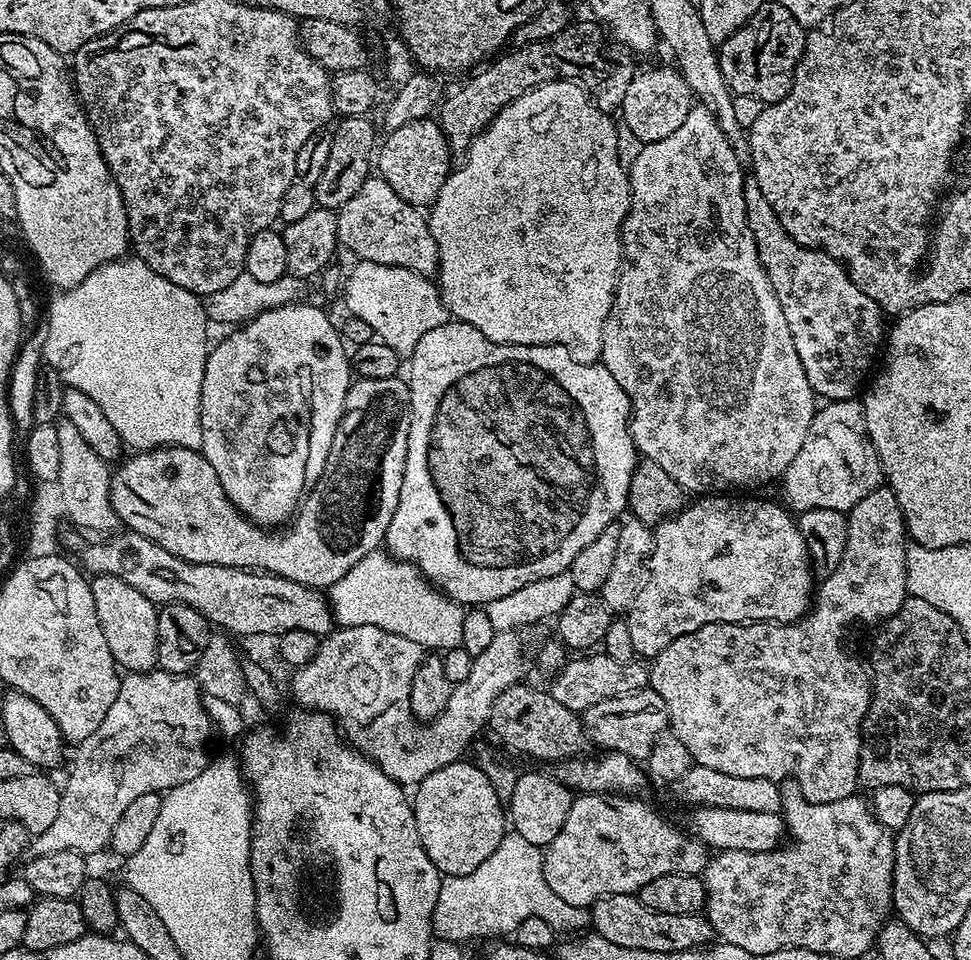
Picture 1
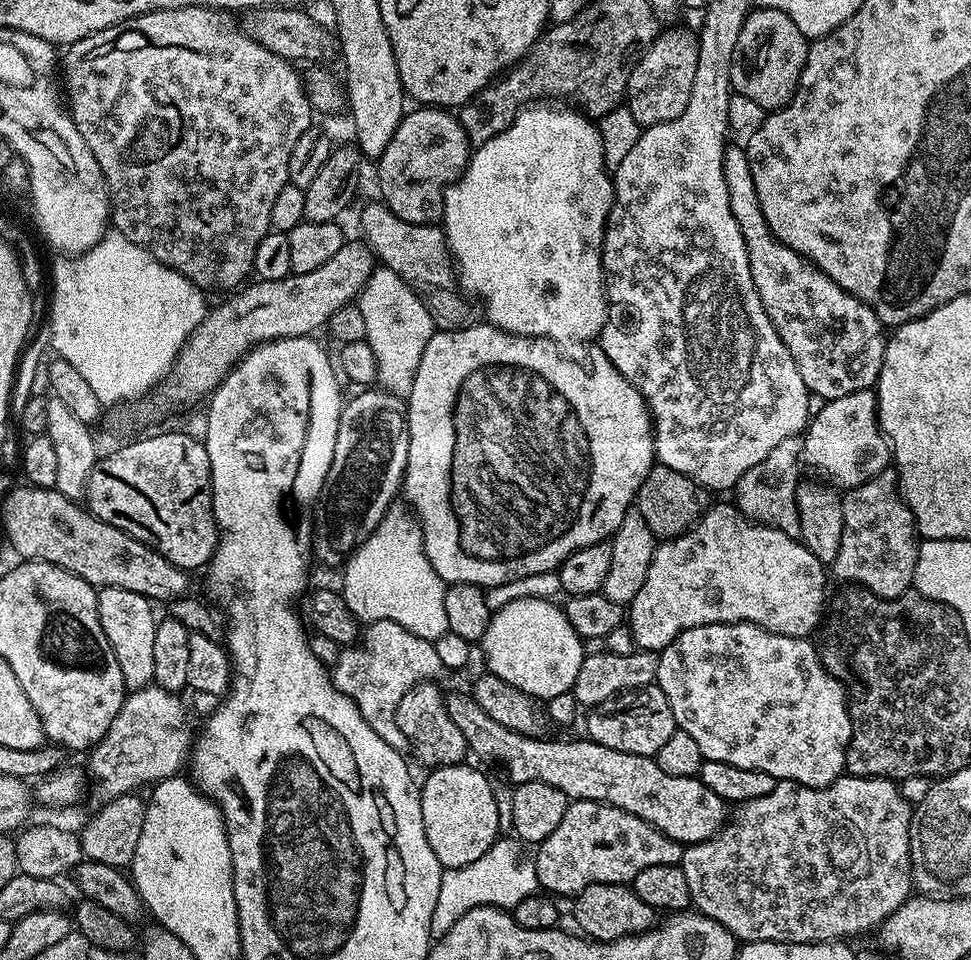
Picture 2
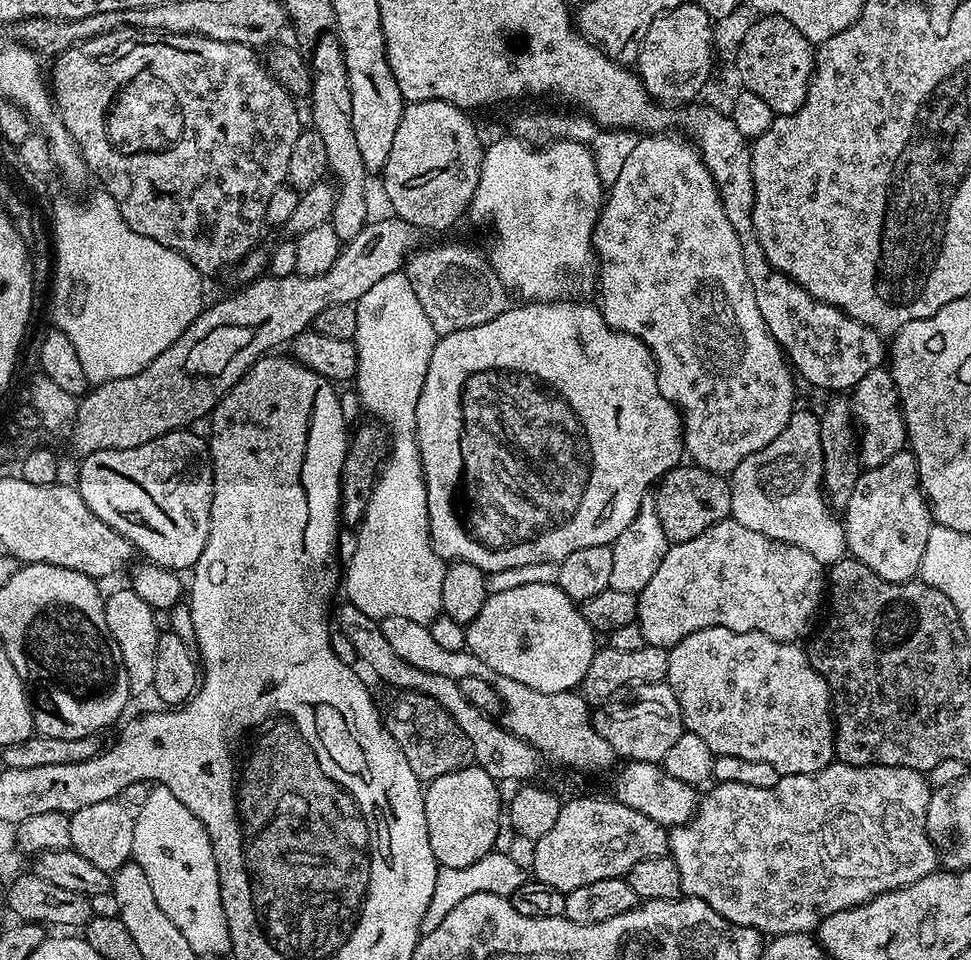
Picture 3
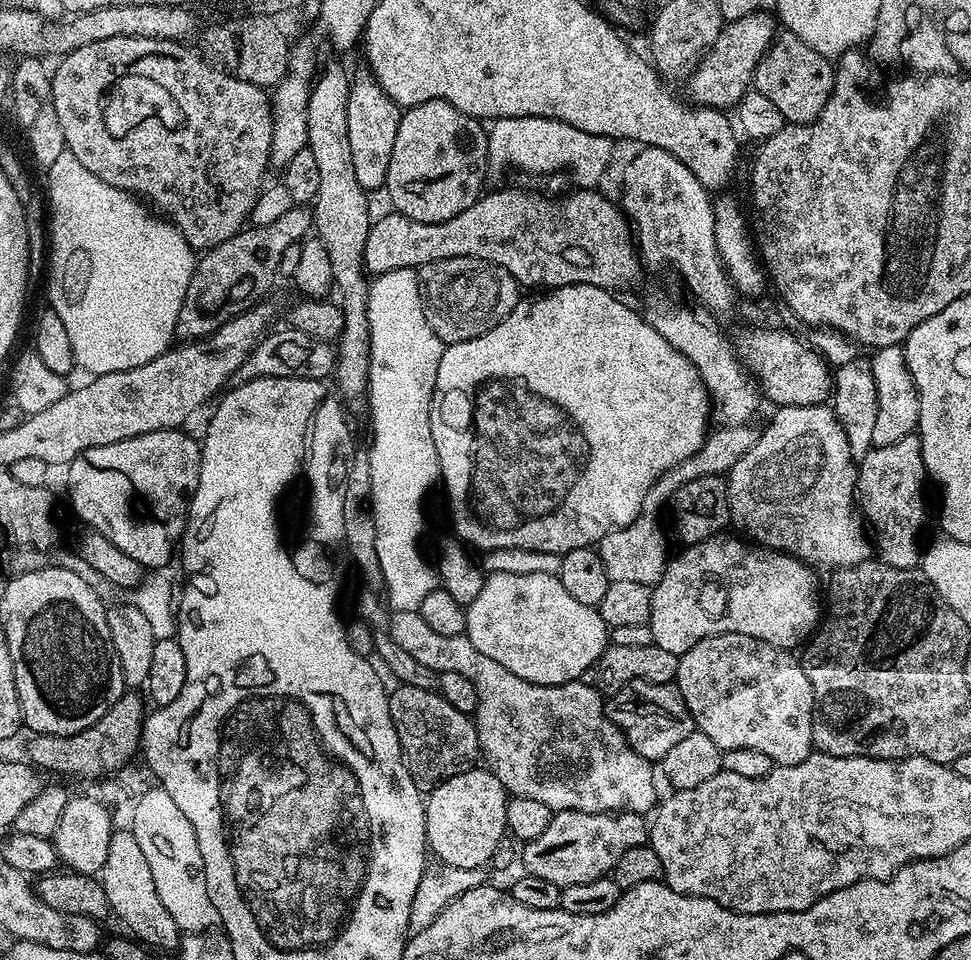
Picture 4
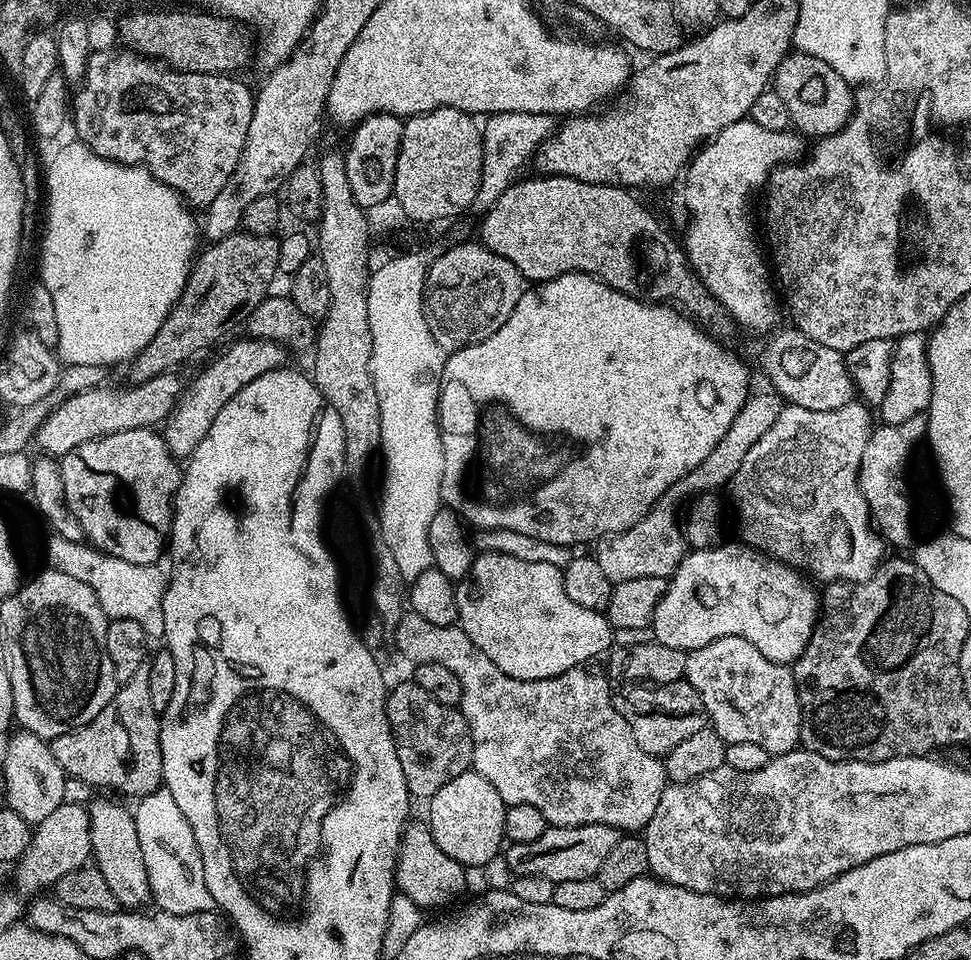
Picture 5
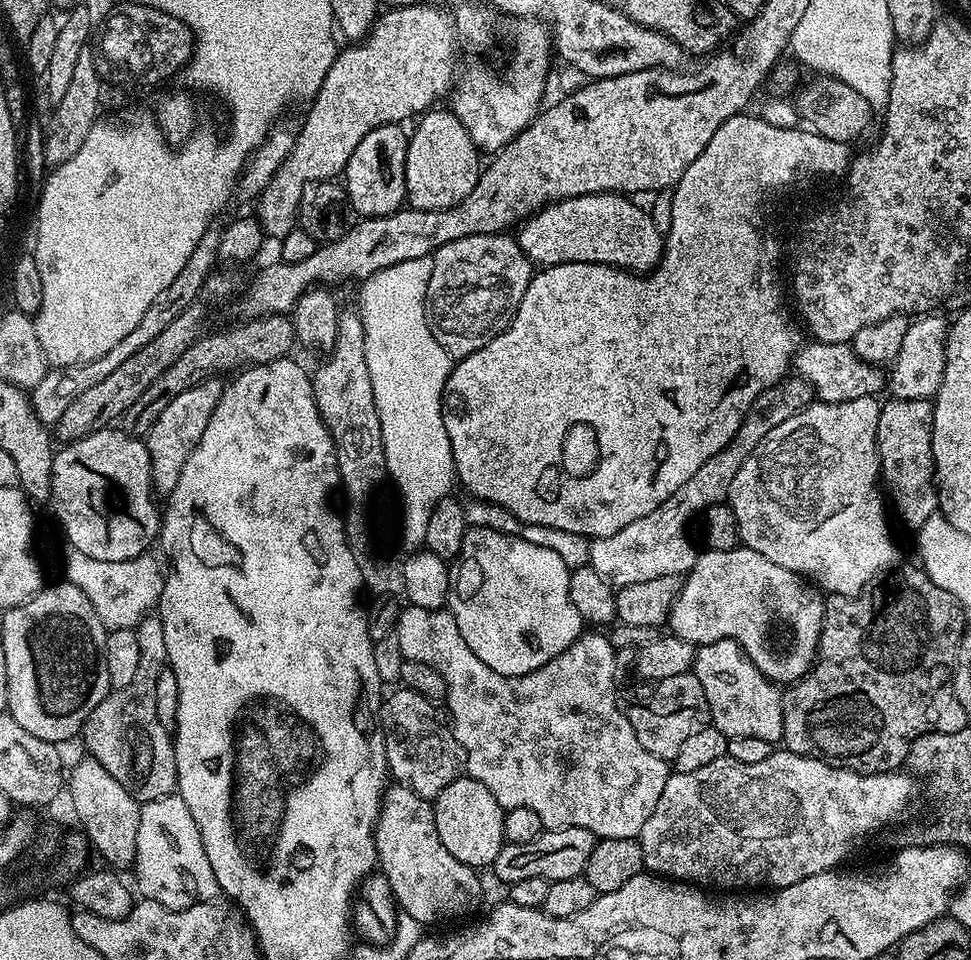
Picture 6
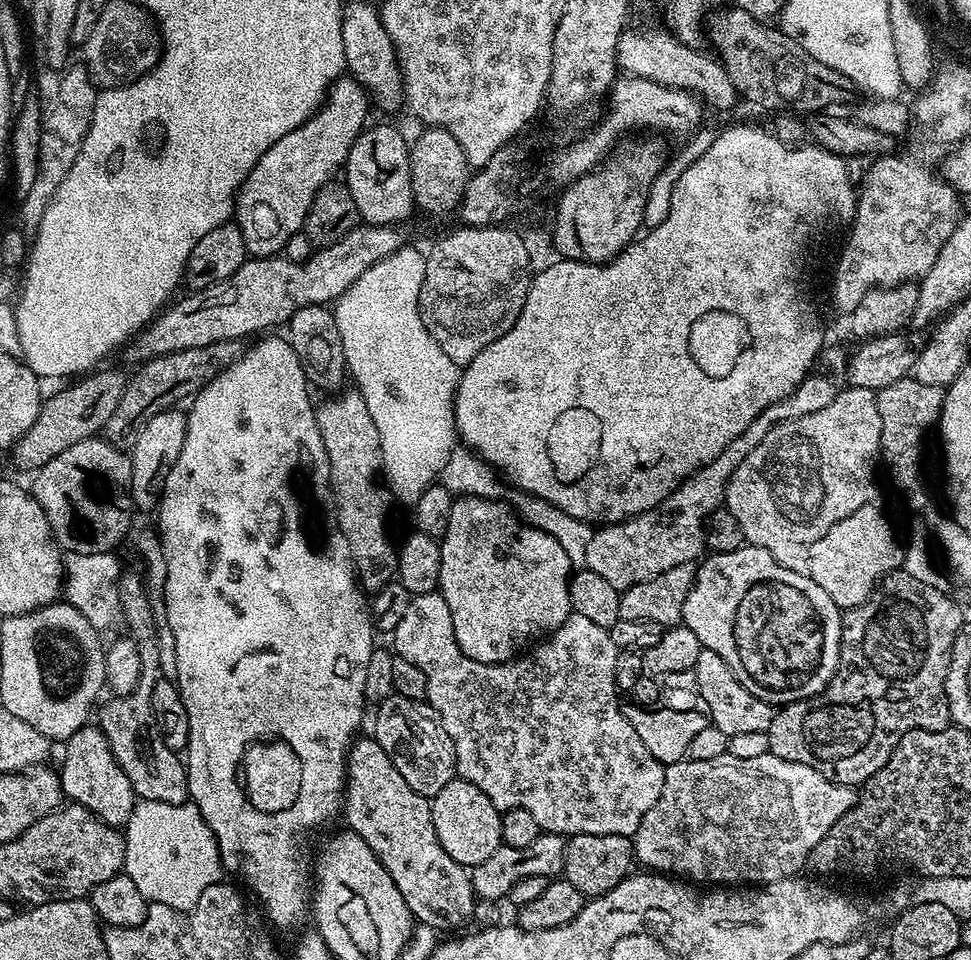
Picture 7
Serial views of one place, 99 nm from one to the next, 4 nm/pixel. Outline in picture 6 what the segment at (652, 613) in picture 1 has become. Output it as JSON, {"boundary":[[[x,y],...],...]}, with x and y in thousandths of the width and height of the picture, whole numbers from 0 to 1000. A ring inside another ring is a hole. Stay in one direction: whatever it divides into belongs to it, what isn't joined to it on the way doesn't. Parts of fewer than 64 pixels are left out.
{"boundary":[[[765,569],[752,573],[725,573],[718,578],[716,590],[703,601],[700,621],[688,641],[687,653],[691,661],[718,673],[740,667],[760,669],[770,688],[781,694],[790,708],[803,715],[815,715],[828,707],[840,690],[849,647],[849,625],[840,620],[841,614],[828,601],[801,590],[801,585],[793,585],[793,581],[785,581],[785,577],[777,573]]]}

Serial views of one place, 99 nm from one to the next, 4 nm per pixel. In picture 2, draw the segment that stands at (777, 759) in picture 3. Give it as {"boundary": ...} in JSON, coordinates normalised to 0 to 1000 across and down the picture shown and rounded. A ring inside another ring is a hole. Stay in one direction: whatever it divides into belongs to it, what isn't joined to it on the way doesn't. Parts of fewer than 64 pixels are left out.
{"boundary":[[[780,650],[715,652],[679,679],[674,713],[686,723],[697,759],[715,769],[726,792],[785,802],[799,814],[817,813],[835,821],[851,821],[870,807],[871,781],[877,768],[873,722],[847,694],[835,666],[797,660]]]}

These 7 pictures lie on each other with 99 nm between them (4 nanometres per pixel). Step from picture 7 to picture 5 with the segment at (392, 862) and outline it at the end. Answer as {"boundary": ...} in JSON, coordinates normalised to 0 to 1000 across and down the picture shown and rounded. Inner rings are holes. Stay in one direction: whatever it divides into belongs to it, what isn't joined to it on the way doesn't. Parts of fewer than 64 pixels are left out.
{"boundary":[[[421,857],[412,875],[412,889],[408,895],[408,924],[434,948],[453,946],[478,929],[479,901],[473,900],[463,890],[455,890],[455,881],[447,877],[440,857]]]}

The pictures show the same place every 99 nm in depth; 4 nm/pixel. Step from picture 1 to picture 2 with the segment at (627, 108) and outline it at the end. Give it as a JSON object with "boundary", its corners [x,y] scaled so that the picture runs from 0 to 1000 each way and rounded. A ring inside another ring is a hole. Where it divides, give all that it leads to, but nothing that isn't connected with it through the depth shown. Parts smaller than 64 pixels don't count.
{"boundary":[[[696,29],[693,33],[681,32],[675,44],[663,53],[649,77],[645,93],[645,111],[657,129],[668,133],[690,127],[706,115],[706,106],[711,106],[711,94],[715,90],[715,73],[719,73],[720,47],[716,32],[703,33]]]}

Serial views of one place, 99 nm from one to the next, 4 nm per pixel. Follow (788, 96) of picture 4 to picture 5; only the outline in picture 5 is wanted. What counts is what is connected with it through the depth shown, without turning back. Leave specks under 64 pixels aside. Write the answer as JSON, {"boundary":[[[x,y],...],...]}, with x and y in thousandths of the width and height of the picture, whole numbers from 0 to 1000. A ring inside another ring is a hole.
{"boundary":[[[823,52],[813,53],[812,57],[807,58],[803,68],[800,69],[793,88],[809,109],[819,136],[829,143],[843,144],[866,138],[877,121],[878,89],[870,85],[867,77],[863,77],[863,73],[851,69],[851,65],[847,65],[847,60],[838,60]]]}

